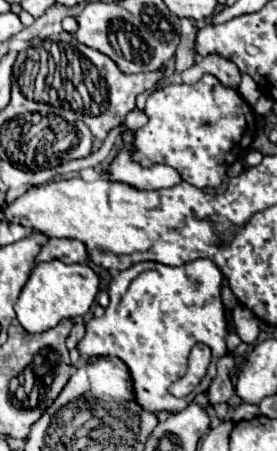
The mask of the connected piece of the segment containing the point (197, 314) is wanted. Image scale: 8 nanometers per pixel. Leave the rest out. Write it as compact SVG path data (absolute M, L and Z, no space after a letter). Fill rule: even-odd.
M196 259L180 267L168 267L154 261L136 263L110 283L110 305L100 319L92 317L86 323L86 335L78 341L78 351L88 357L120 357L132 373L136 401L146 411L182 411L192 403L198 391L178 399L168 387L184 377L190 349L196 343L204 343L212 349L210 381L216 375L216 361L228 353L220 285L222 273L210 259Z

